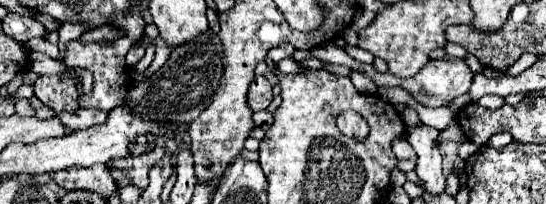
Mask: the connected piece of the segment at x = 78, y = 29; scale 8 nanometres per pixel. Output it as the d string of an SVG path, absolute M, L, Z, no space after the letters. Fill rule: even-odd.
M64 23L60 29L58 29L58 33L60 33L60 51L62 51L62 55L64 55L64 47L66 47L66 43L68 41L72 41L72 39L78 39L82 33L86 33L86 31L90 31L90 25L88 23Z

